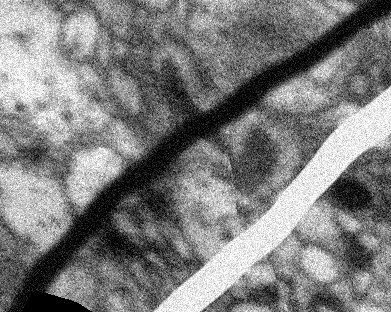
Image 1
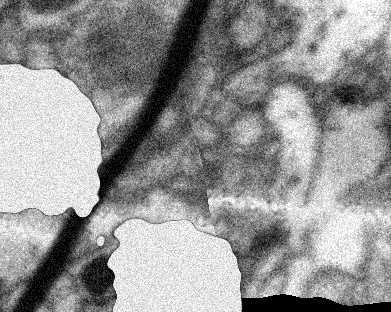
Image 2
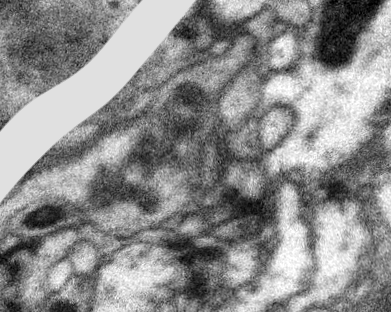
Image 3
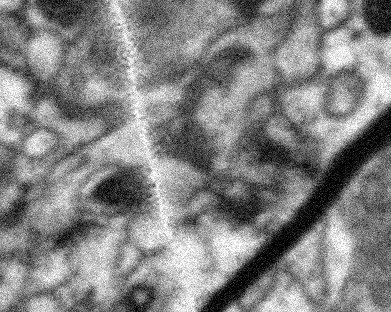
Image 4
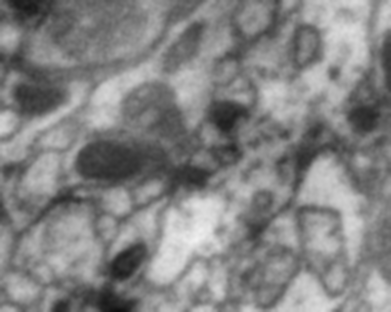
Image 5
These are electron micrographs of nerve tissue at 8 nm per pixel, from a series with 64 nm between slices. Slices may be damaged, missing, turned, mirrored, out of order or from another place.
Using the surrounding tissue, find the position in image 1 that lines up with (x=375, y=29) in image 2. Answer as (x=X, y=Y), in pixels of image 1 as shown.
(x=3, y=94)

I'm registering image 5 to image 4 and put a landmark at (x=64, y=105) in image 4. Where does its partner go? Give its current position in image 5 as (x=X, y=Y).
(x=31, y=82)

